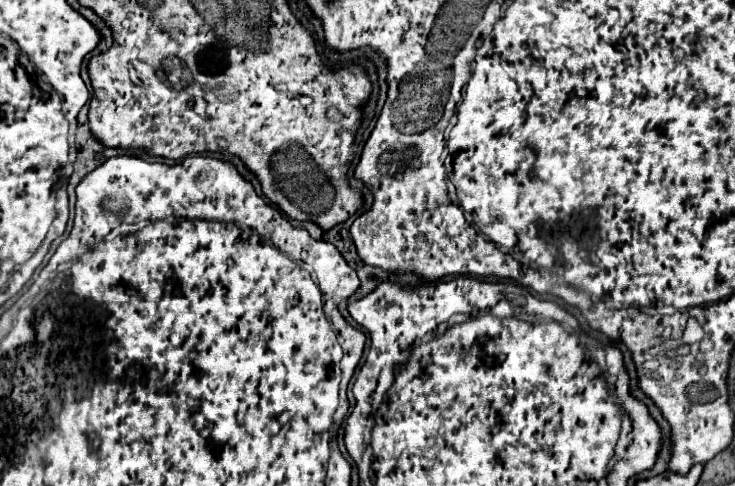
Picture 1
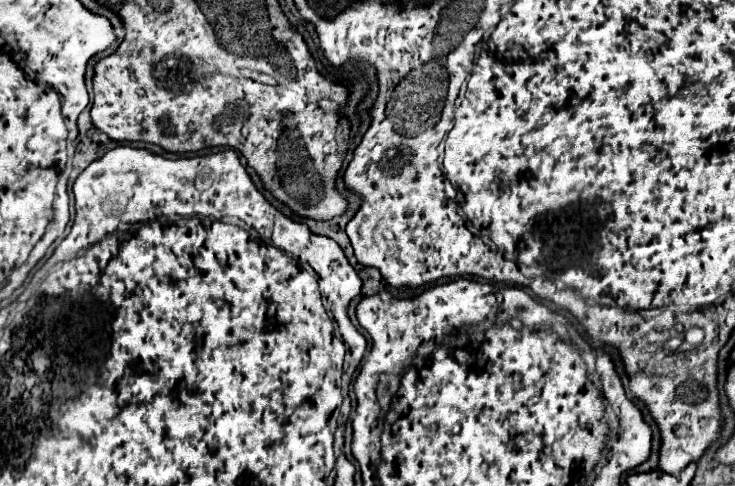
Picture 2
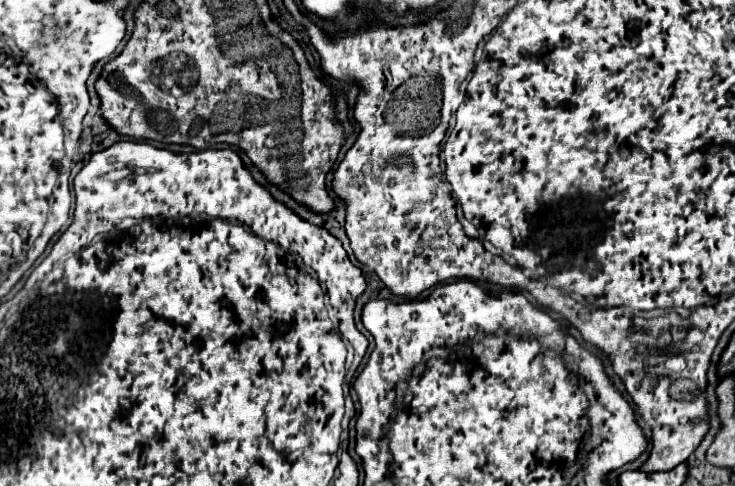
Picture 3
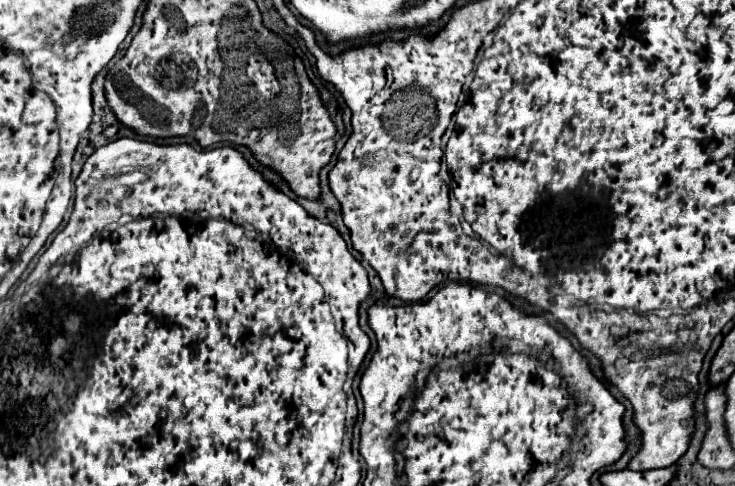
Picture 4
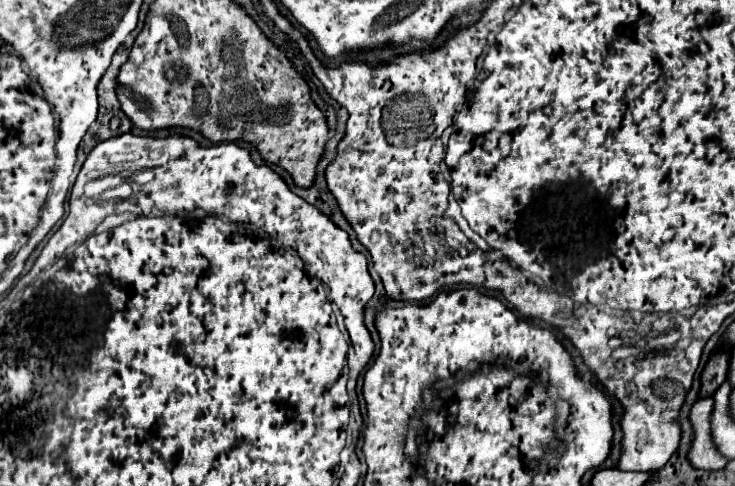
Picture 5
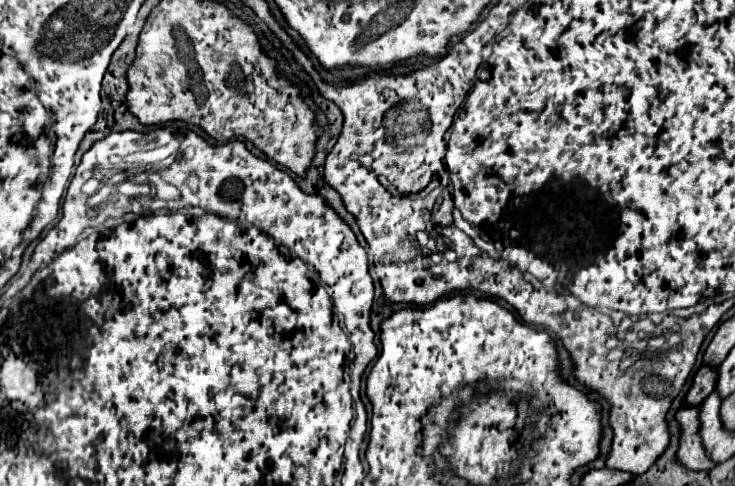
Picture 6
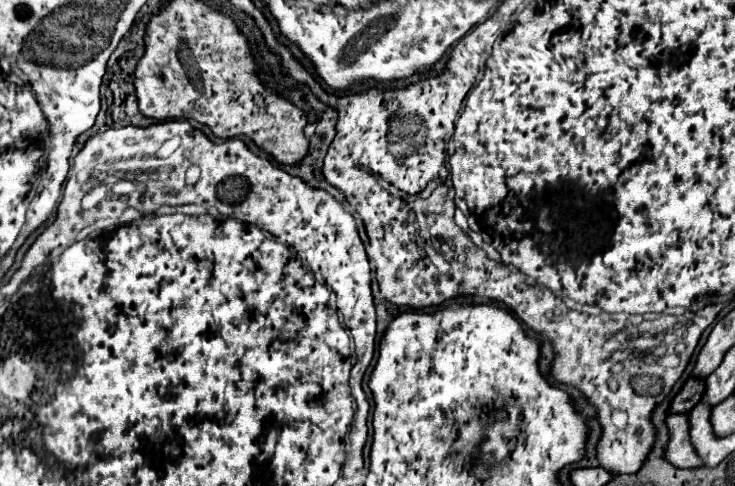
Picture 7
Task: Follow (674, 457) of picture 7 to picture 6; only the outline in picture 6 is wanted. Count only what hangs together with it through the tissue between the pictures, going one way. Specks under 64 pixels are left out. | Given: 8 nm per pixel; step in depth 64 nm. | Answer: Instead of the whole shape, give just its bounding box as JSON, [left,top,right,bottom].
[676,408,714,470]

